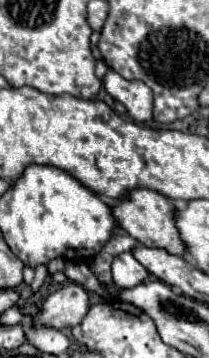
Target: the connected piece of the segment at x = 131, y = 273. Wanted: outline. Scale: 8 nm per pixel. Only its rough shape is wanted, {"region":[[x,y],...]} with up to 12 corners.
{"region":[[130,252],[112,262],[118,288],[132,288],[148,278],[148,270]]}

